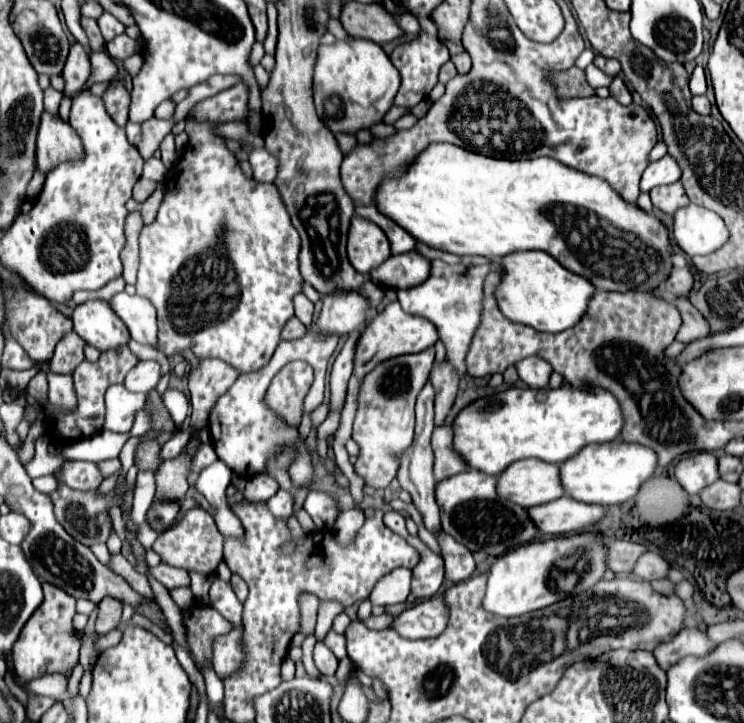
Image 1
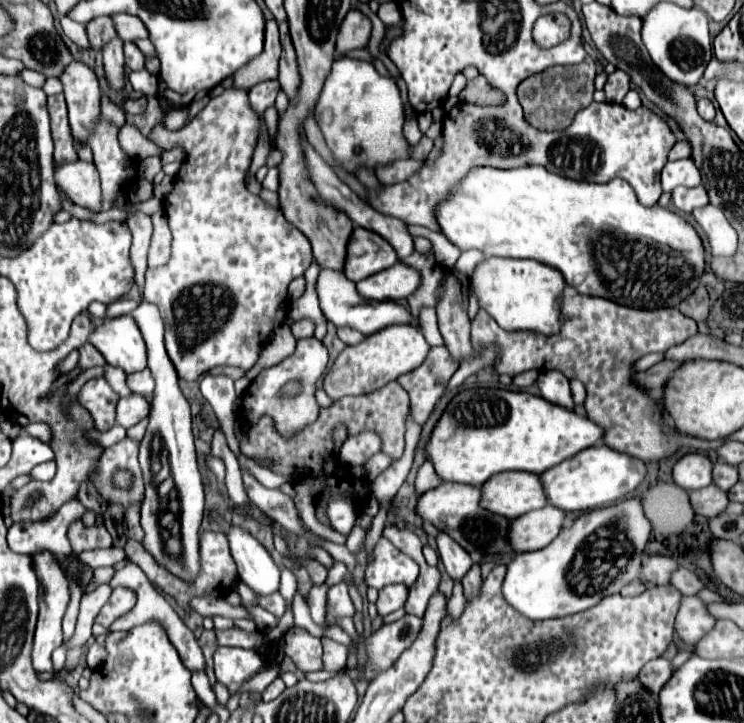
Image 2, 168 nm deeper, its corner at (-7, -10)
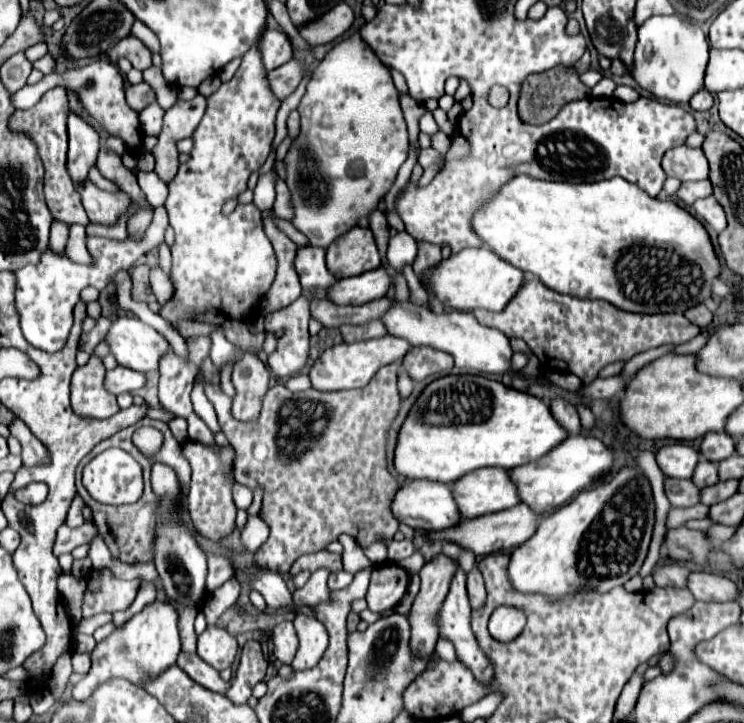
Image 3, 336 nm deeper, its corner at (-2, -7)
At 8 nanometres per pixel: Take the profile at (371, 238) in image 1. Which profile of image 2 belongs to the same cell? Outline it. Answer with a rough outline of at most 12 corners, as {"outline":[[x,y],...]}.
{"outline":[[354,227],[344,275],[356,283],[396,261],[388,241]]}

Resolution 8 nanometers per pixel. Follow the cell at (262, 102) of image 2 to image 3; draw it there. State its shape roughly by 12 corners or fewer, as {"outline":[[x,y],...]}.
{"outline":[[297,60],[267,72],[277,100],[299,86],[303,68]]}

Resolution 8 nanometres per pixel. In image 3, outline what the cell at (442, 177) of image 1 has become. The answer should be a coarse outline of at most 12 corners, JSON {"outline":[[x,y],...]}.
{"outline":[[517,174],[471,228],[551,290],[685,312],[709,234],[623,178]]}

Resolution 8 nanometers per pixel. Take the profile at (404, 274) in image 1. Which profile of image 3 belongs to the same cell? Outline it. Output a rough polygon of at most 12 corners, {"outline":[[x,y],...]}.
{"outline":[[381,266],[337,280],[321,298],[367,304],[387,296],[391,276]]}

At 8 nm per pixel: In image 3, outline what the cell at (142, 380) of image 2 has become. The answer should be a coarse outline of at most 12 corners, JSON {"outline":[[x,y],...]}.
{"outline":[[117,366],[105,376],[115,396],[147,384],[143,372]]}

